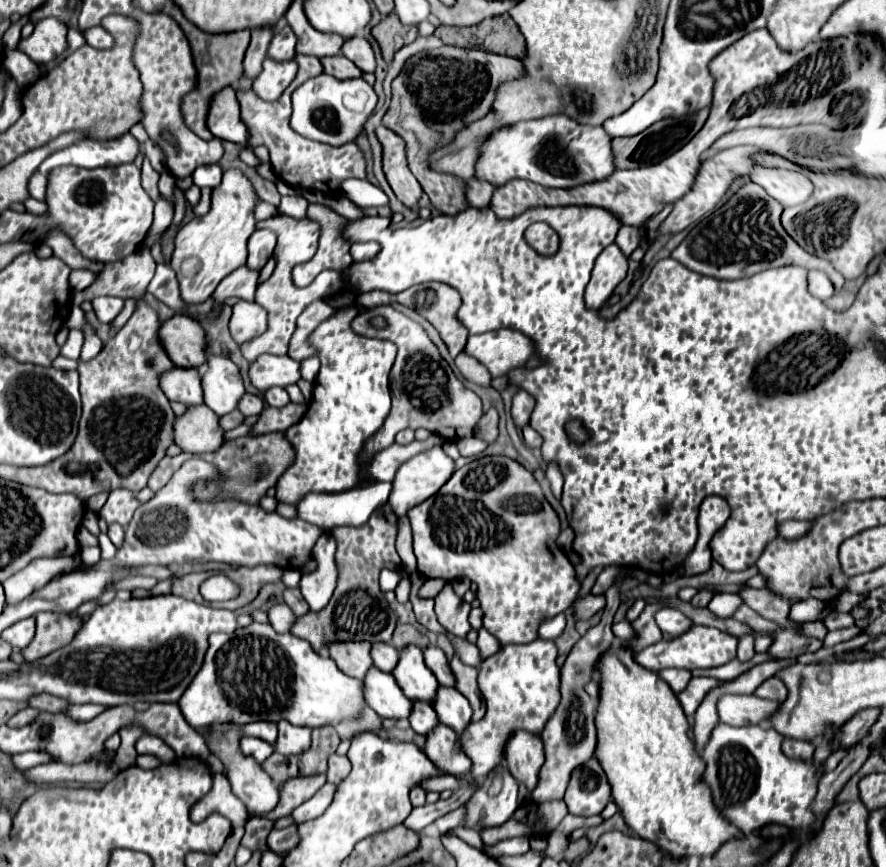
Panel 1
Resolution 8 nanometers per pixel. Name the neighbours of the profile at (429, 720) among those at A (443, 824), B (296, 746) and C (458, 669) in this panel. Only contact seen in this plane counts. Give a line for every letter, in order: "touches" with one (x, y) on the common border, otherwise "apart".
A: apart
B: apart
C: apart

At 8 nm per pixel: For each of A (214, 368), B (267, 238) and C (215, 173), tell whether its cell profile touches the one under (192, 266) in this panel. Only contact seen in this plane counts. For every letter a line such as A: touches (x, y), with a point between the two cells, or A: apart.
A: apart
B: touches (246, 246)
C: touches (220, 181)

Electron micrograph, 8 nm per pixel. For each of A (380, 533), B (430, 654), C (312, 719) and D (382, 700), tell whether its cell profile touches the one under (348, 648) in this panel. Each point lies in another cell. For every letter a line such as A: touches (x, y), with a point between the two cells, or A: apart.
A: touches (348, 640)
B: apart
C: touches (342, 671)
D: touches (366, 672)

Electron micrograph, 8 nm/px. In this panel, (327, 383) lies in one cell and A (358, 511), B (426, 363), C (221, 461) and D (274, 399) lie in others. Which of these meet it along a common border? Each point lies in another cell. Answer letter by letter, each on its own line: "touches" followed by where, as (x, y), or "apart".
A: touches (324, 492)
B: touches (388, 375)
C: touches (293, 458)
D: apart

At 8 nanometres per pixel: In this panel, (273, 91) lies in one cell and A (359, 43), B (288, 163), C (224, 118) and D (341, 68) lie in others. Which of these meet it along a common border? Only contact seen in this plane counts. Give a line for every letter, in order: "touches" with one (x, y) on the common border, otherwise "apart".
A: apart
B: touches (283, 90)
C: apart
D: apart

